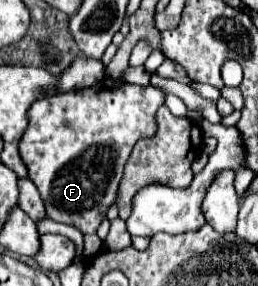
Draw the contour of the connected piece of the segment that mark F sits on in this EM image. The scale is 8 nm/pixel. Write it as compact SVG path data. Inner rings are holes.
M103 79L93 87L81 89L77 93L61 93L31 103L27 113L29 125L19 141L19 155L27 167L27 177L41 193L49 219L73 225L83 235L97 233L101 219L115 199L115 191L123 175L123 165L127 163L133 145L139 137L151 137L155 133L155 111L159 105L163 105L163 99L163 91L153 85L141 87L121 79Z

